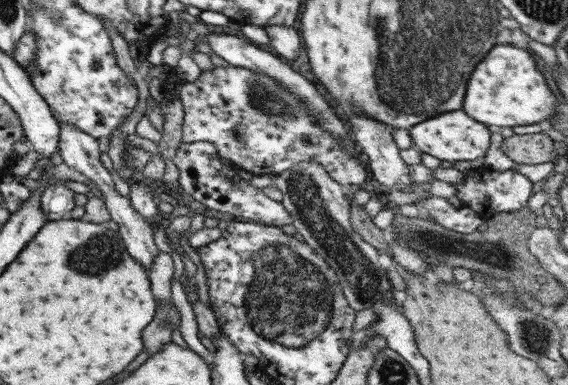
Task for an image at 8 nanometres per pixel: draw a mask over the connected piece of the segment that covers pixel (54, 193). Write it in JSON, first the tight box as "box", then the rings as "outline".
{"box":[41,179,75,221],"outline":[[[59,179],[57,183],[49,185],[41,196],[41,209],[47,215],[47,220],[55,221],[66,218],[75,206],[75,193]]]}

